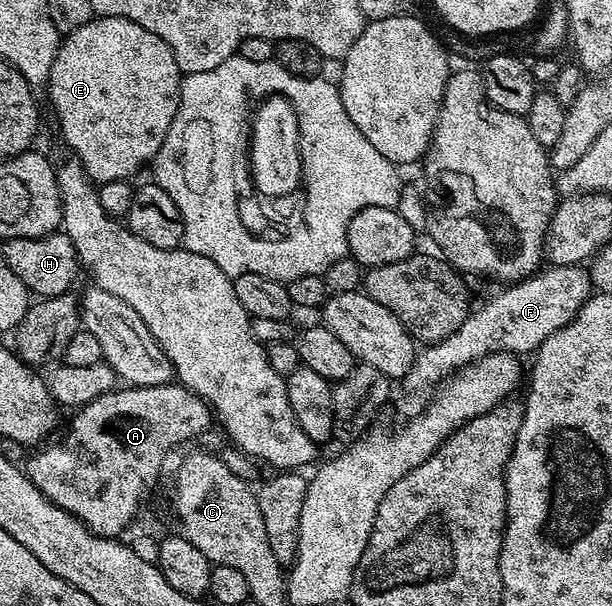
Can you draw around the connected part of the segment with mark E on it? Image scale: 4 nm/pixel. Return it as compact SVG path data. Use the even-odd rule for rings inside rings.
M96 16L85 23L85 27L77 27L77 31L60 40L45 92L63 128L67 145L75 152L72 153L74 160L83 164L92 182L125 181L134 178L134 173L146 161L147 164L154 162L161 143L165 143L169 123L173 123L173 115L177 115L183 78L165 39L124 17Z

